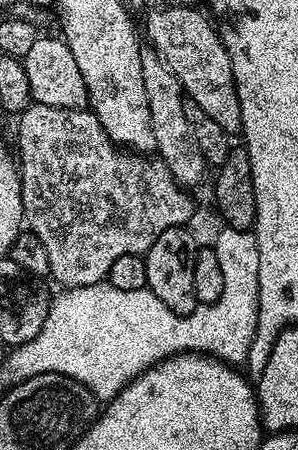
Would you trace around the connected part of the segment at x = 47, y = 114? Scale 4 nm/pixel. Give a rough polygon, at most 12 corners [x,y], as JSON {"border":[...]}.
{"border":[[90,109],[19,112],[20,206],[61,288],[103,283],[192,201]]}

